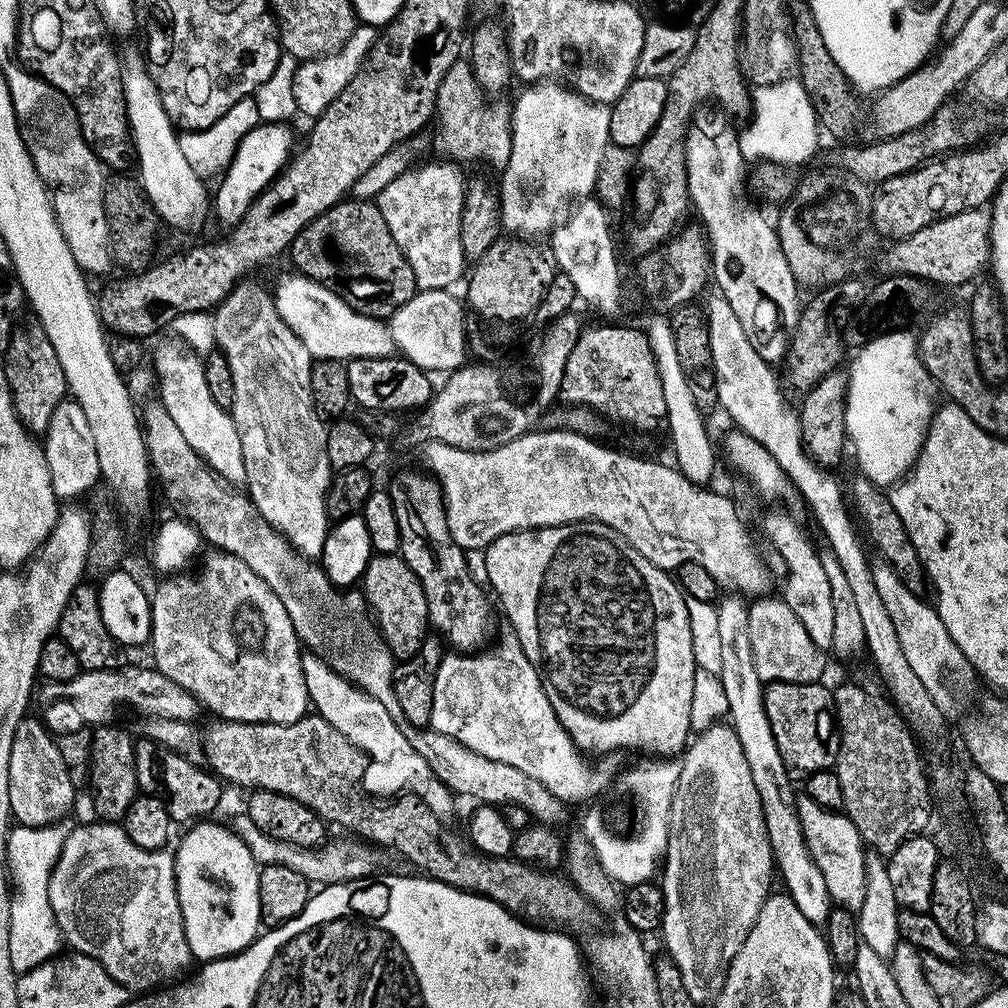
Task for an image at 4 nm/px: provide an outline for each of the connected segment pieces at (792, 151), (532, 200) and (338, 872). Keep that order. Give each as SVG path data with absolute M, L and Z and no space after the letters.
M789 76L770 86L757 85L751 98L752 118L739 133L739 149L742 150L745 161L752 163L760 160L759 162L787 166L786 164L802 164L815 154L818 134L820 135L819 117L799 77Z
M533 83L525 87L528 89L510 108L512 148L503 165L498 189L501 229L512 238L547 237L573 201L591 197L596 190L598 162L602 162L602 150L610 142L612 110L609 105L595 104L561 84Z
M240 814L233 820L230 820L230 827L233 832L236 832L244 842L246 842L248 849L254 854L256 863L263 866L269 864L270 866L290 866L290 870L298 870L298 874L302 874L302 878L306 878L309 885L312 886L327 886L329 884L345 884L351 880L363 880L375 873L376 868L380 864L380 856L375 847L371 843L362 842L359 844L356 840L332 840L320 845L319 849L303 848L297 844L290 842L282 842L278 838L274 838L267 830L258 827L251 818L246 814Z

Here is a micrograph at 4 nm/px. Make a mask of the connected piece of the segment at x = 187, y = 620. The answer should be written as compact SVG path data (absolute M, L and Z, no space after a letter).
M212 550L212 553L201 562L200 568L193 572L180 570L169 575L156 589L151 589L150 603L152 605L152 634L150 637L150 649L152 656L156 659L154 663L155 671L167 680L173 680L175 684L182 685L183 688L191 692L205 709L218 712L218 716L223 720L240 720L244 724L289 724L298 722L304 716L309 715L310 701L307 692L306 678L304 677L304 665L300 658L300 648L302 641L296 635L296 627L292 624L288 611L282 602L278 600L278 595L270 590L270 586L254 574L242 558L236 557L223 550Z

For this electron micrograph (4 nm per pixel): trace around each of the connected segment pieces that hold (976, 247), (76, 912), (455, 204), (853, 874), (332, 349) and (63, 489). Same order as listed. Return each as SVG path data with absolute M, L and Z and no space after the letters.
M987 207L966 210L950 218L942 218L930 226L922 226L918 234L889 243L884 264L897 276L917 276L936 284L968 284L992 259L992 214Z
M95 822L96 824L84 824L81 828L76 828L73 832L69 831L64 838L64 845L60 851L60 856L56 860L55 866L52 867L52 873L50 874L50 882L48 883L48 897L50 898L50 906L52 907L52 913L56 919L56 924L60 928L61 937L66 941L67 947L69 944L69 949L75 950L83 954L84 956L89 956L94 958L99 962L101 966L106 970L106 974L110 974L110 978L114 978L116 982L121 984L123 988L127 988L136 994L144 994L149 990L159 989L161 986L167 985L169 982L175 981L177 977L181 975L180 971L187 966L188 963L193 963L194 957L190 946L186 942L186 930L184 929L184 923L182 922L182 910L180 909L180 903L178 902L178 890L176 889L176 862L173 853L168 850L144 850L142 846L134 846L134 842L130 842L130 838L125 834L123 827L116 822Z
M428 164L425 168L409 167L382 194L378 194L375 204L394 234L394 242L406 254L410 270L414 270L416 287L420 290L451 289L465 279L466 257L462 246L462 226L466 183L452 168L439 168Z
M806 794L797 795L796 809L810 854L818 870L822 870L822 878L826 878L826 886L833 892L835 903L859 910L866 898L868 856L864 837L843 811L831 812L829 808L818 806L818 802L814 802Z
M293 274L280 284L278 304L281 316L297 334L316 360L357 360L391 356L394 352L389 325L383 319L354 310L345 300L318 280Z
M66 398L56 407L48 420L46 439L48 441L44 440L42 445L49 470L52 472L52 486L57 497L81 497L101 479L94 434L90 430L90 422L86 422L82 406L78 406L76 400Z

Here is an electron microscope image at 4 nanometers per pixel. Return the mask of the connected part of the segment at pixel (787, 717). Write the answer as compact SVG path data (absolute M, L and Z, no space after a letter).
M772 682L764 689L764 705L766 718L770 718L770 730L774 734L774 742L778 742L778 750L782 754L782 762L786 762L788 771L793 774L811 774L832 768L840 753L840 730L836 722L834 692L831 687L823 688L823 683L791 684L790 682Z

